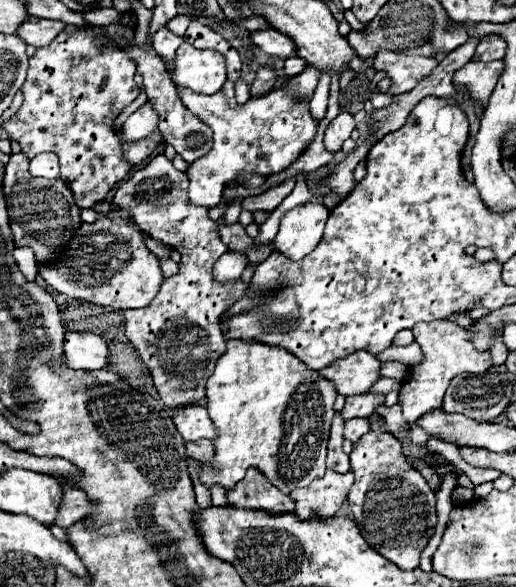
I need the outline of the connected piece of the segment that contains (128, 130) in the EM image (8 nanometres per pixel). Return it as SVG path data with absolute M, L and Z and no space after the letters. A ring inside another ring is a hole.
M146 103L144 107L140 107L136 113L132 113L122 129L122 137L128 141L138 141L142 137L146 137L150 131L154 131L158 127L158 115L154 111L154 107L150 103Z

